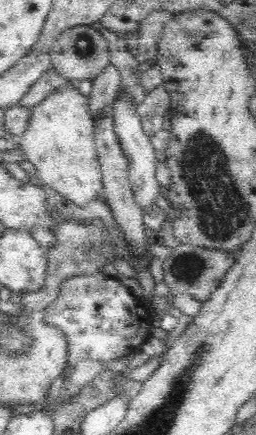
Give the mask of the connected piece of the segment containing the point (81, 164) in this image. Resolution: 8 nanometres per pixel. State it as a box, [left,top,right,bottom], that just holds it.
[20,86,103,206]

